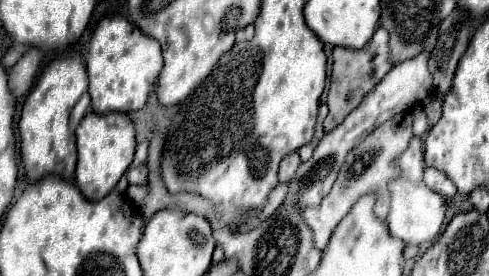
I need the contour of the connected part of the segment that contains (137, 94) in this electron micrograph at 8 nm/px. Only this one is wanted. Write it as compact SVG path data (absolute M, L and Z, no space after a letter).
M122 16L102 18L90 40L86 68L90 78L88 92L92 98L92 110L98 114L128 114L146 106L148 94L158 80L158 74L162 70L160 44L154 38L142 34L138 26L130 24Z

